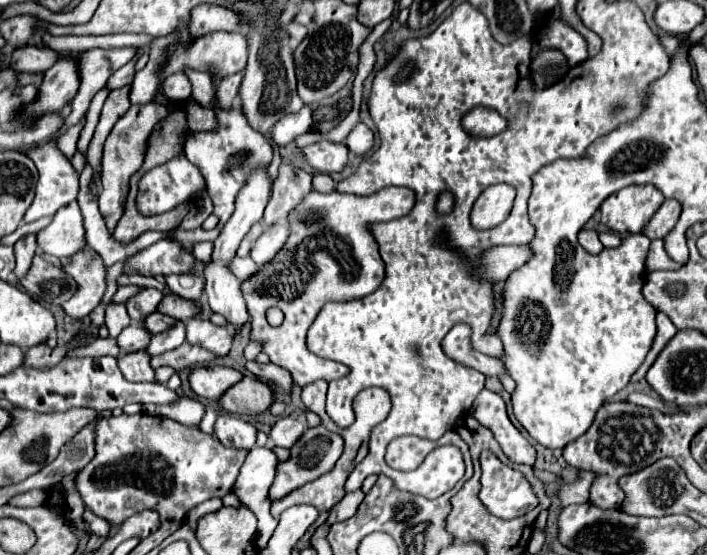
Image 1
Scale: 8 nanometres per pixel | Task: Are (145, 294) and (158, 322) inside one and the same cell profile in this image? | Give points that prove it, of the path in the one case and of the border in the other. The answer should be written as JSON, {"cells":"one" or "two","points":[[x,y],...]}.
{"cells":"two","points":[[141,323],[148,315],[154,314],[157,310]]}

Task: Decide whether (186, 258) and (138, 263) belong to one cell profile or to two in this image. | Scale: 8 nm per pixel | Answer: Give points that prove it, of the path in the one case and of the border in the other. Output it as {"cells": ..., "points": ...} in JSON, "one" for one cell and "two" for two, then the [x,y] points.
{"cells":"one","points":[[161,248]]}

